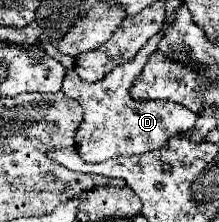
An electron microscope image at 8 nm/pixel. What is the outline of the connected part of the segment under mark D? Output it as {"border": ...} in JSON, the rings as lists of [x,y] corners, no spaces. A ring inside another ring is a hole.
{"border":[[[164,30],[152,36],[130,62],[116,66],[112,72],[108,72],[102,80],[94,84],[80,80],[74,68],[66,70],[62,92],[78,100],[78,104],[84,108],[84,118],[76,132],[76,148],[84,162],[102,162],[122,154],[144,154],[150,150],[158,150],[174,134],[186,134],[196,128],[198,114],[188,110],[186,106],[178,102],[166,102],[166,100],[134,102],[134,98],[130,98],[128,94],[130,82],[134,82],[134,78],[142,72],[142,66],[146,64],[148,56],[156,50],[162,34]],[[118,108],[126,108],[126,110],[118,110]]]}

